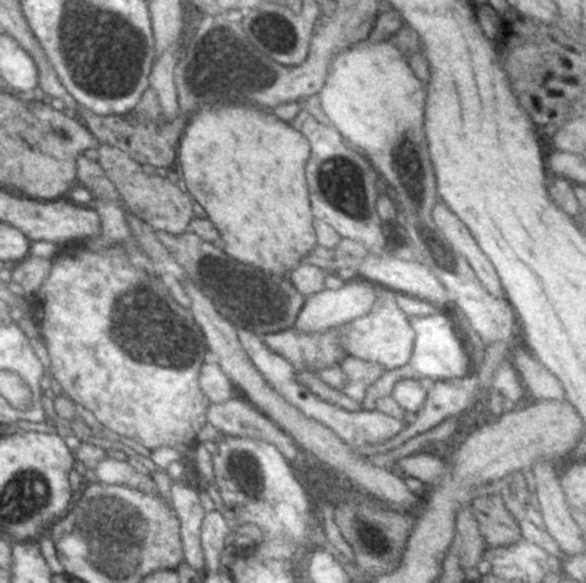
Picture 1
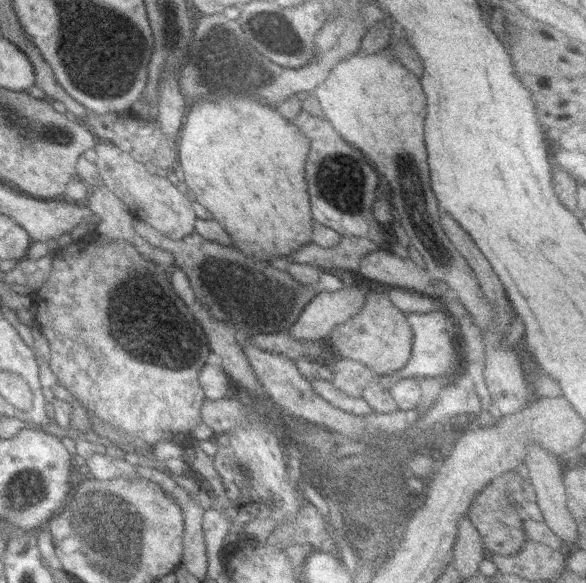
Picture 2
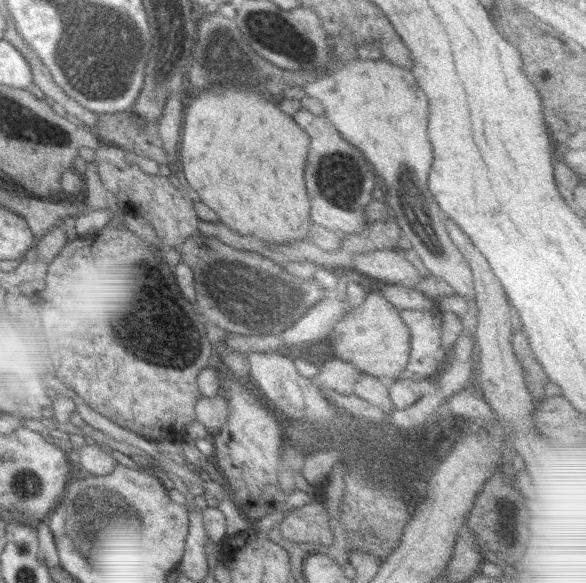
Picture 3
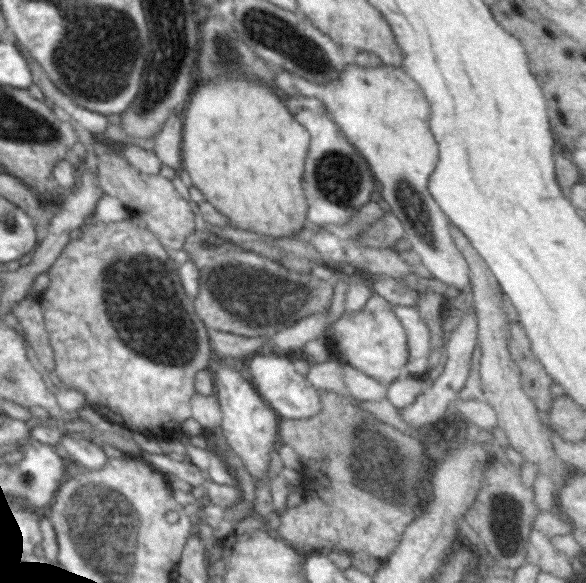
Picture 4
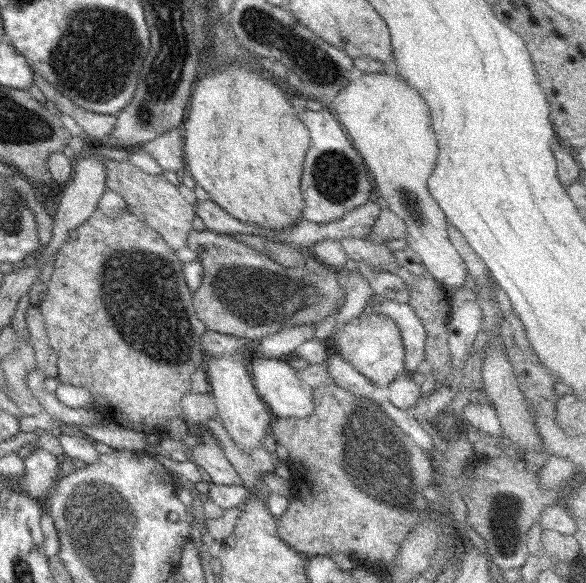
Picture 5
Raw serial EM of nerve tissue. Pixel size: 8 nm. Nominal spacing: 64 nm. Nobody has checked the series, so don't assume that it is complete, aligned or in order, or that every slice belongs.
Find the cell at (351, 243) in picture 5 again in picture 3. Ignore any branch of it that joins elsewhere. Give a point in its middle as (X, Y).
(390, 267)

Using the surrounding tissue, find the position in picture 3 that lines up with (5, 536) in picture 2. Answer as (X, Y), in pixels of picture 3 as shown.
(5, 536)

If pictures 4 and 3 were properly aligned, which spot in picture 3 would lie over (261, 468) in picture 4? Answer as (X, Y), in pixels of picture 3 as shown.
(261, 468)

